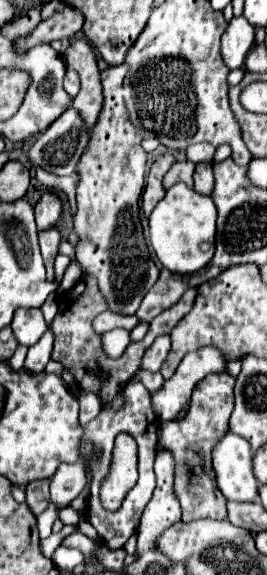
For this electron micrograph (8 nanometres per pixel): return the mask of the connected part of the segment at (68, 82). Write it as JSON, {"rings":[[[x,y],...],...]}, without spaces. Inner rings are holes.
{"rings":[[[67,70],[67,74],[65,74],[65,92],[69,96],[77,96],[77,92],[79,92],[79,76],[75,70]]]}

